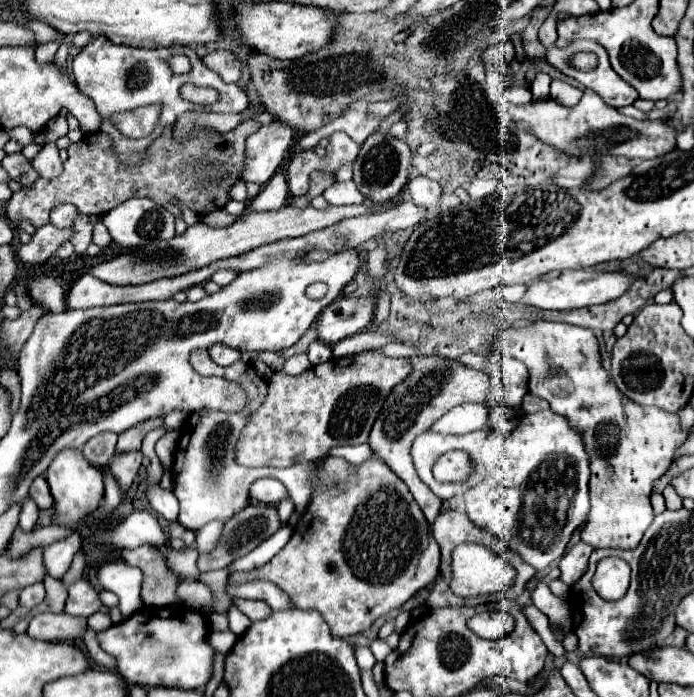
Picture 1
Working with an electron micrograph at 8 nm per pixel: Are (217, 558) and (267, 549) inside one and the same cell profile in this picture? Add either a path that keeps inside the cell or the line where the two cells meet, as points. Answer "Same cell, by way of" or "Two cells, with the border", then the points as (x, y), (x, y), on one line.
Two cells, with the border (228, 569), (237, 558), (242, 558), (249, 554), (263, 540), (267, 540), (269, 536), (275, 534), (282, 525)

